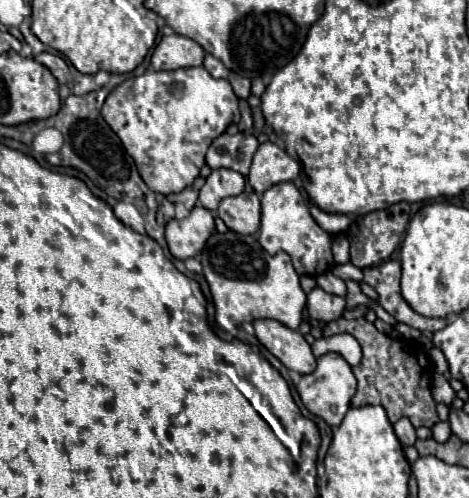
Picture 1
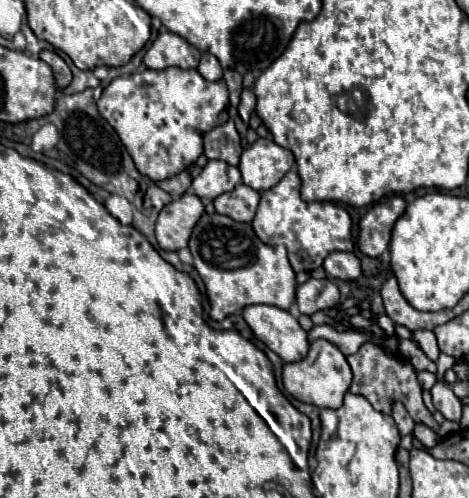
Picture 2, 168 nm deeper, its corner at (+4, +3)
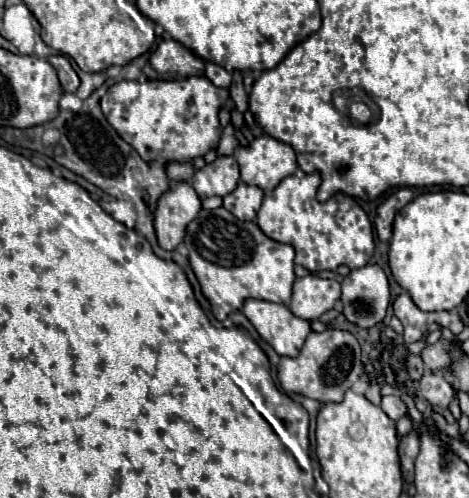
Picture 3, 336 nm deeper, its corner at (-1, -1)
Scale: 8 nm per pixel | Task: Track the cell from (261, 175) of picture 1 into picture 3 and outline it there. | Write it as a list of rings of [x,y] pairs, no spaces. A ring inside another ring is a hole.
[[[267,134],[255,138],[249,146],[237,146],[233,156],[241,168],[241,180],[263,190],[273,190],[297,170],[293,148]]]

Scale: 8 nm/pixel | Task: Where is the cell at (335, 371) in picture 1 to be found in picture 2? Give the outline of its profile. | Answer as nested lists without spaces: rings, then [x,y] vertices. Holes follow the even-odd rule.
[[[314,340],[310,344],[310,352],[304,360],[284,364],[282,384],[290,396],[300,402],[314,404],[318,408],[340,408],[344,394],[348,392],[352,382],[352,372],[346,362],[346,356],[328,340]]]

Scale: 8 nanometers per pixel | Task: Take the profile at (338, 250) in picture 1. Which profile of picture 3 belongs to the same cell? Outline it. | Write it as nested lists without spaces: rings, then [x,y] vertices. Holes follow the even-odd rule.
[[[377,264],[351,270],[341,282],[343,288],[343,316],[359,326],[373,328],[383,322],[391,300],[389,280]]]

